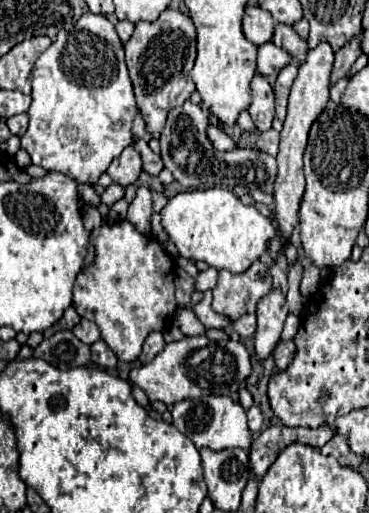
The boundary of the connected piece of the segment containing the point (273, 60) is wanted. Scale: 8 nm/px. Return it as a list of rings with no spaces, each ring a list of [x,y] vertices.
[[[264,43],[258,47],[258,73],[260,75],[274,75],[284,69],[292,61],[292,55],[274,43]]]

